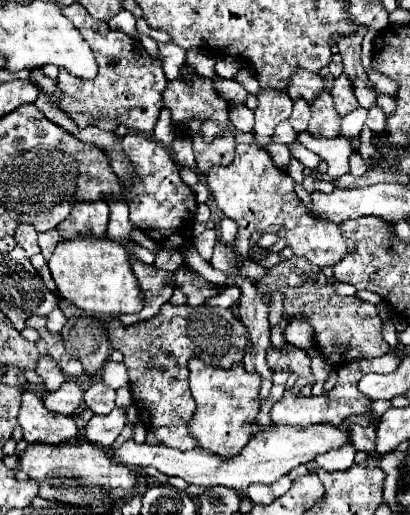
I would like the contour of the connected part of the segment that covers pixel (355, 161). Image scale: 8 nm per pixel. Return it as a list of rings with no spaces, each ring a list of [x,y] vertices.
[[[354,152],[354,154],[350,156],[350,174],[354,174],[354,176],[362,176],[366,170],[368,170],[368,166],[364,164],[362,156],[360,156],[358,152]]]

